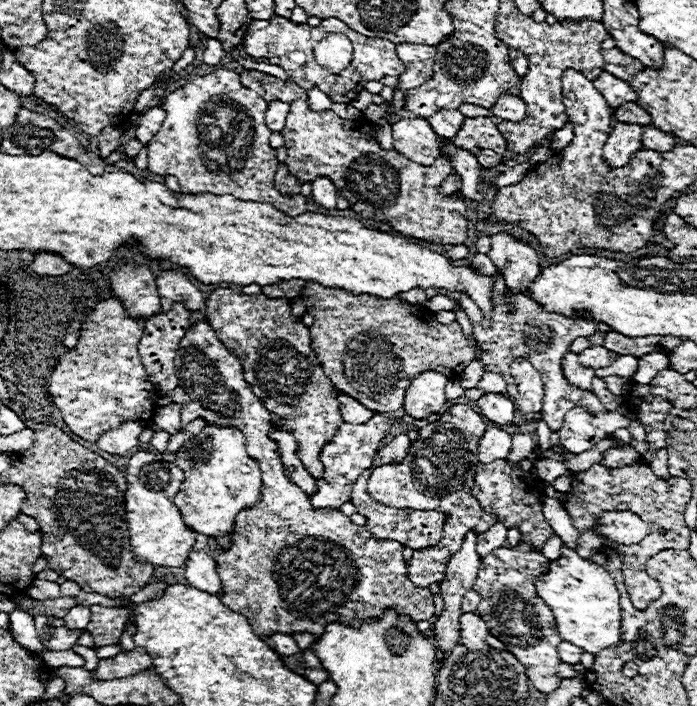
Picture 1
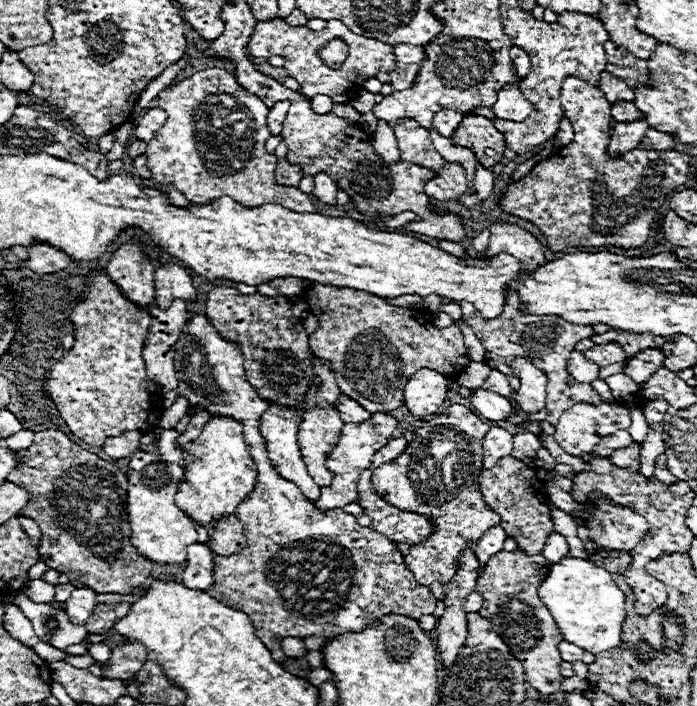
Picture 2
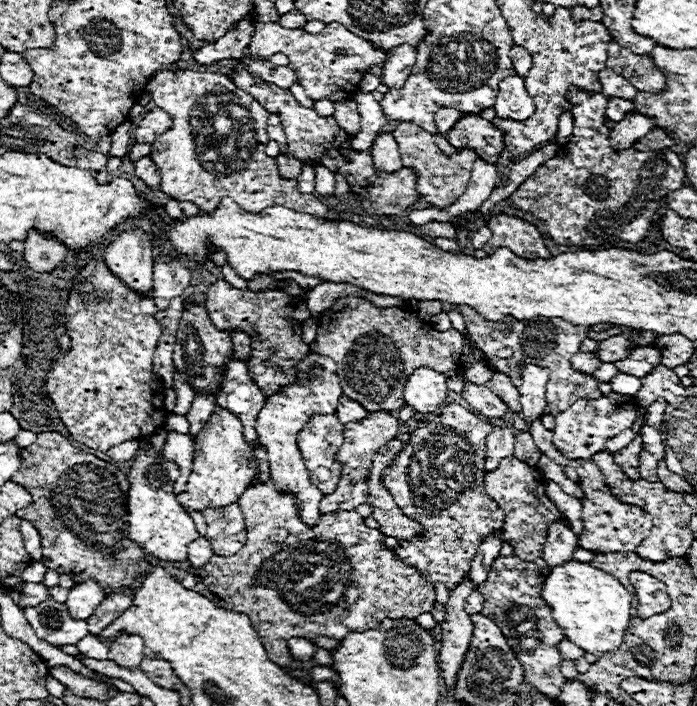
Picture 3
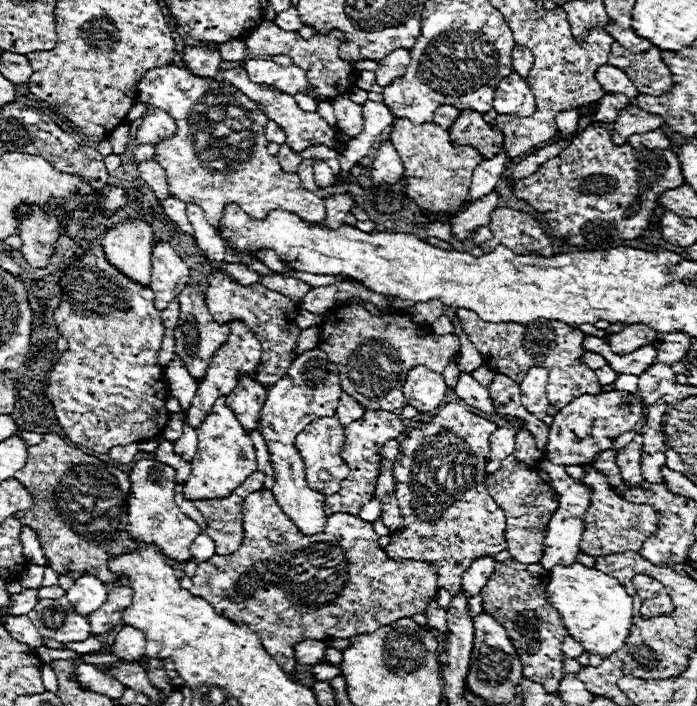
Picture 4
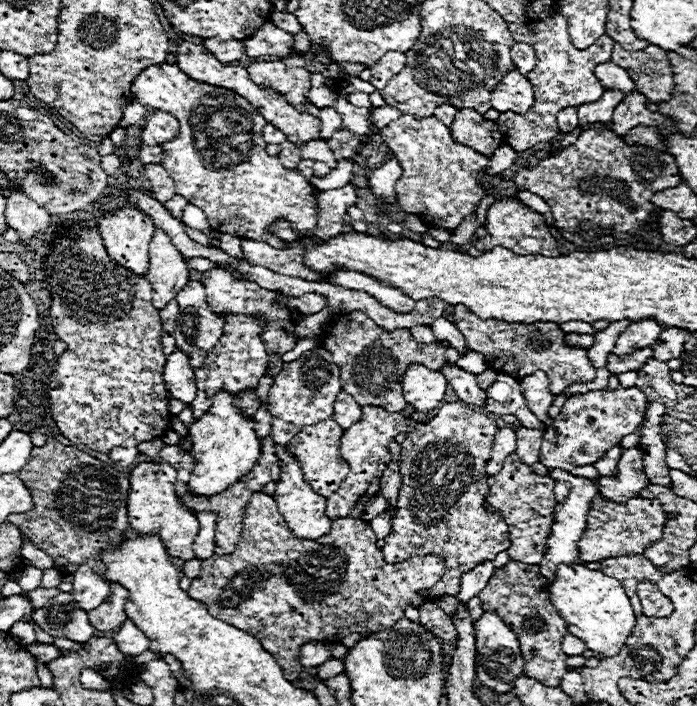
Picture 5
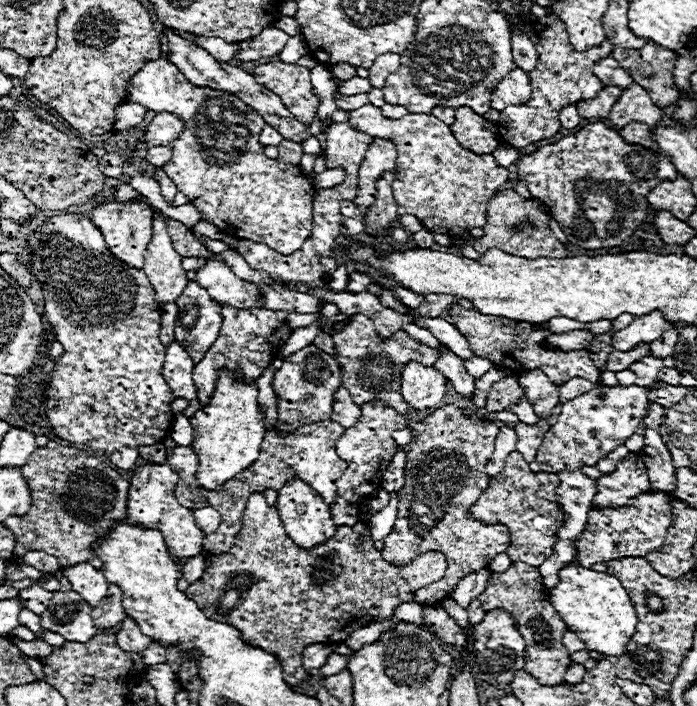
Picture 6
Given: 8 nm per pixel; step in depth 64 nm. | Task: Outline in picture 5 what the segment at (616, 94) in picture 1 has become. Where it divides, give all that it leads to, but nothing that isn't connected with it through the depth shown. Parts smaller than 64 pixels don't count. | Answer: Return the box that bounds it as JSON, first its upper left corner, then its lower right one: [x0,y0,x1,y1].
[594,60,636,94]

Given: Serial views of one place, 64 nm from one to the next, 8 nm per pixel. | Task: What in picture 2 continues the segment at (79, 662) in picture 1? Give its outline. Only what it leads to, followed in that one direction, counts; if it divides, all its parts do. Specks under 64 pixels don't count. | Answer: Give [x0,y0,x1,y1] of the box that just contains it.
[66,654,100,668]

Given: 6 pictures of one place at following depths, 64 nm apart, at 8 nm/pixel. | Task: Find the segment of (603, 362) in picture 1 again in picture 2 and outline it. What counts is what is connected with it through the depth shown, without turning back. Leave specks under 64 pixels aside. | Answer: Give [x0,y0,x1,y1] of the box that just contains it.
[584,342,628,366]

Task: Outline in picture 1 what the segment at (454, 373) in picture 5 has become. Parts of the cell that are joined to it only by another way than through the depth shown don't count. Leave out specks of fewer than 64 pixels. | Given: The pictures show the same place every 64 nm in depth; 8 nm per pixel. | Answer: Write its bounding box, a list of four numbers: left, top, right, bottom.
[476,394,514,424]

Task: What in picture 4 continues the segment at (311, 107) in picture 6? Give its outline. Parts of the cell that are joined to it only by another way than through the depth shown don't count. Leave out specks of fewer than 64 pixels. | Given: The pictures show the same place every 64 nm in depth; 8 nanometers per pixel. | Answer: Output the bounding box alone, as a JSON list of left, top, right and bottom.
[244,60,308,96]

